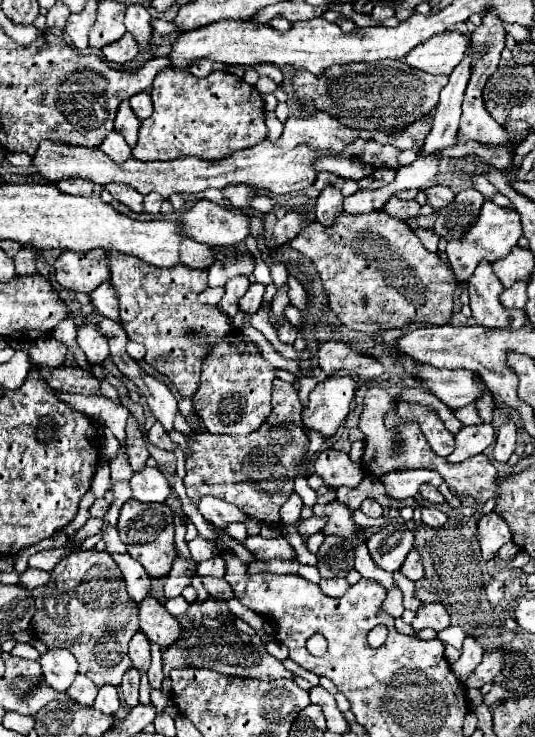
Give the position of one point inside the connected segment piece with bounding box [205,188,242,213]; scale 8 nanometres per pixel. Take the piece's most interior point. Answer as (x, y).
(216, 196)

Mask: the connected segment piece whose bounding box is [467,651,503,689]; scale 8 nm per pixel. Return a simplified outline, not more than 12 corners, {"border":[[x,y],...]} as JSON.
{"border":[[487,651],[467,687],[481,689],[501,673],[501,651]]}

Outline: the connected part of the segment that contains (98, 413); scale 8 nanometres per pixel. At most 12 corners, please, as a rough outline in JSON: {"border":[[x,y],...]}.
{"border":[[59,393],[61,401],[99,419],[121,441],[125,427],[129,411],[105,395]]}

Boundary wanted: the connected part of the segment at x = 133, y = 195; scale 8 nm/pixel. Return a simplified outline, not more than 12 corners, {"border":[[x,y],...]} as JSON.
{"border":[[121,185],[105,187],[115,201],[143,211],[143,195]]}

